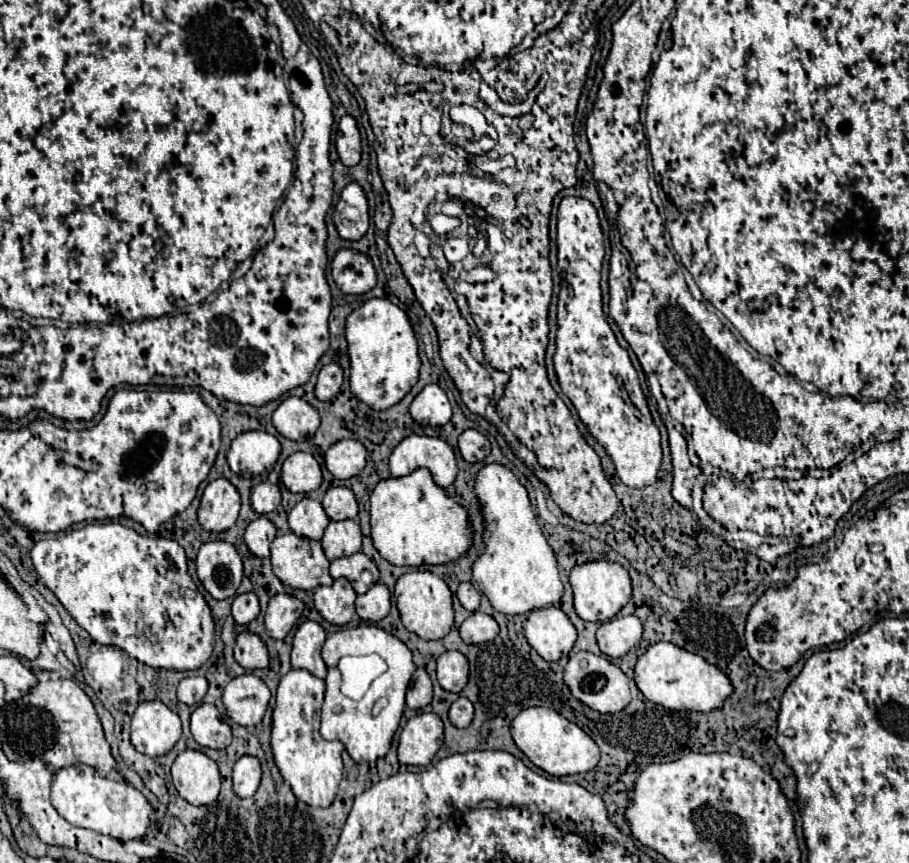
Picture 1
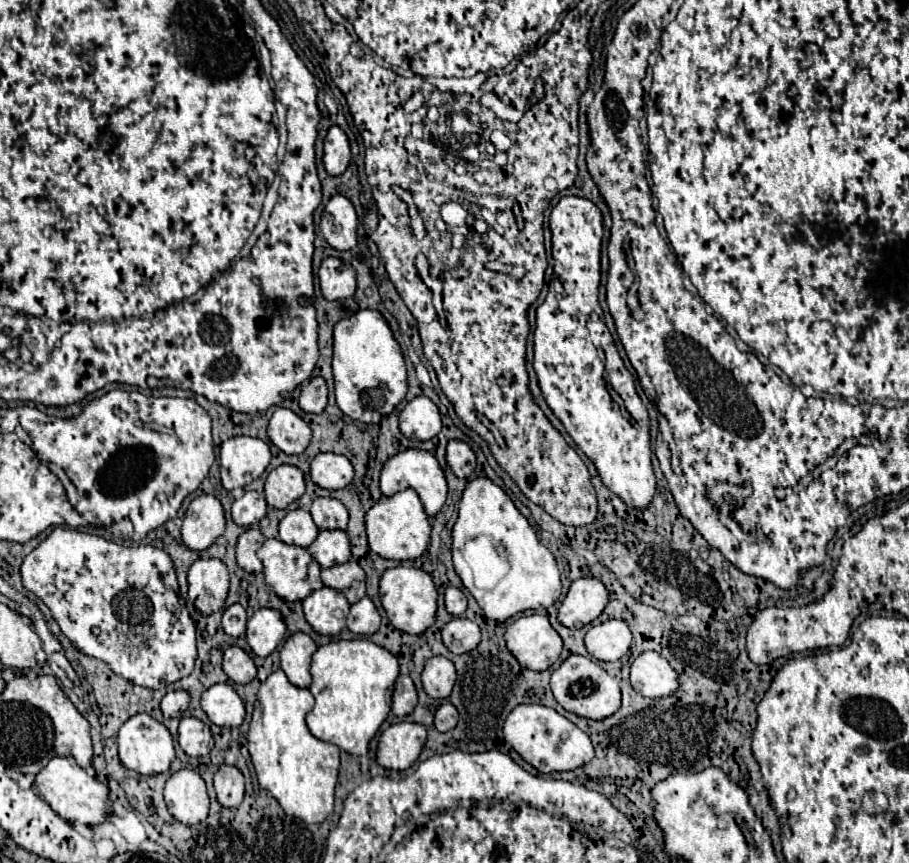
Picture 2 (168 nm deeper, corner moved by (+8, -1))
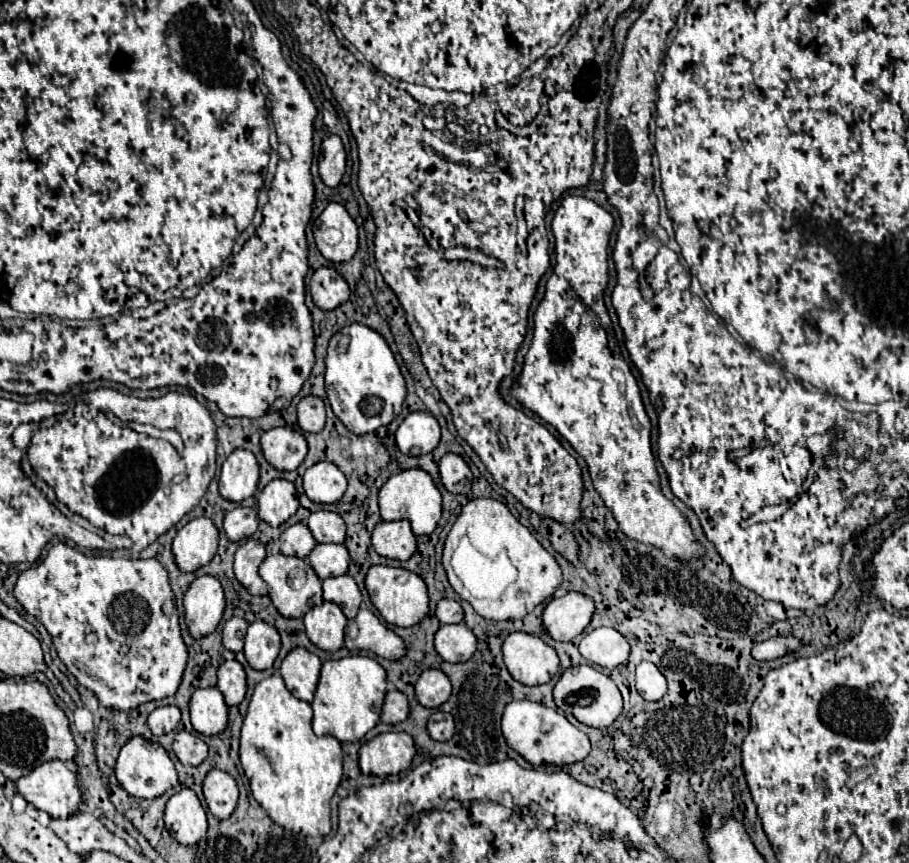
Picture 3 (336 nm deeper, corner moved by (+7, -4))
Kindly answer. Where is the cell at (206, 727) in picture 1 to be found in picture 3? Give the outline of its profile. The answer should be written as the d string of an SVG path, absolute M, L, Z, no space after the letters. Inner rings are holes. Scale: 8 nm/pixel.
M185 730L177 732L173 750L183 764L191 764L191 766L199 766L207 758L207 752L209 752L207 744L203 742L203 738L199 734L185 732Z

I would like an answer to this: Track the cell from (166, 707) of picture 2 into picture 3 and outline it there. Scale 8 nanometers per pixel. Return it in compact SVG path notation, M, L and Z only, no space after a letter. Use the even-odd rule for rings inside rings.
M159 706L149 714L147 724L155 736L161 736L175 730L179 720L181 720L181 710L177 706Z

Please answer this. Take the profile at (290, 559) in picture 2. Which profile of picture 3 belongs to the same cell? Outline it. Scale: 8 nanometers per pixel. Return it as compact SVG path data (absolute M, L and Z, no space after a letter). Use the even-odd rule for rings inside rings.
M269 552L267 558L259 566L259 574L269 586L269 596L275 604L275 608L283 616L303 616L311 606L321 604L323 590L321 590L321 578L315 574L315 570L297 556L285 556L281 552Z

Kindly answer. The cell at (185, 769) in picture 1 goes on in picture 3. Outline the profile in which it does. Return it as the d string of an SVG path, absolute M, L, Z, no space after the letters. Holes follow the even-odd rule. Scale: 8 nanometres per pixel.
M183 788L167 800L165 826L181 844L197 844L207 834L207 814L191 788Z

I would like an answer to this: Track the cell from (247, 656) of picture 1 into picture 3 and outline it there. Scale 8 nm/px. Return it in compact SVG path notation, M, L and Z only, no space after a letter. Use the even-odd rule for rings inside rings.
M233 658L219 666L219 684L217 688L223 692L227 706L235 706L245 698L247 692L247 676L243 666Z

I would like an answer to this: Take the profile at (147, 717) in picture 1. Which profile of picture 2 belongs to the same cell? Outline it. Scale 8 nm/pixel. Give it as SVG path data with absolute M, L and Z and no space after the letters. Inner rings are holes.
M138 713L130 717L118 733L118 747L120 747L120 761L124 767L140 773L140 775L158 775L166 773L170 769L170 763L174 761L174 741L166 725L154 721L146 713Z

